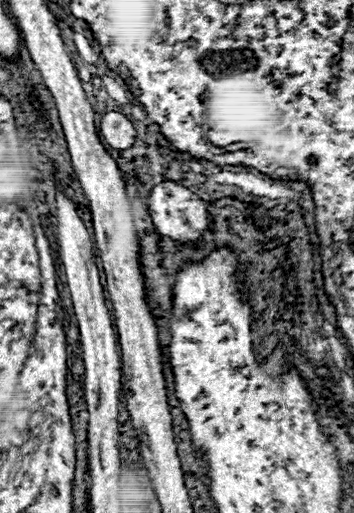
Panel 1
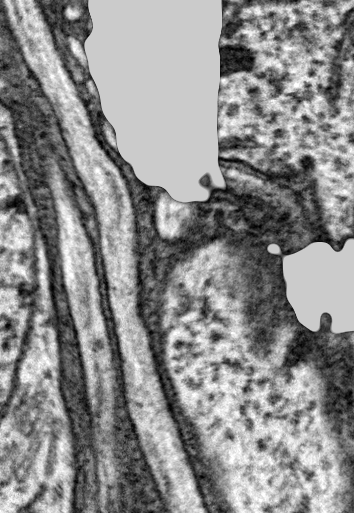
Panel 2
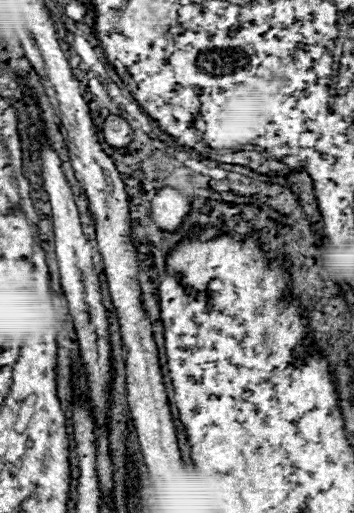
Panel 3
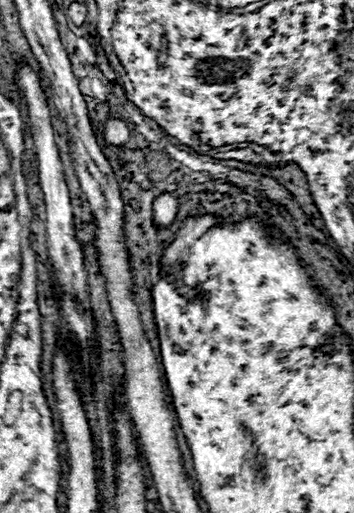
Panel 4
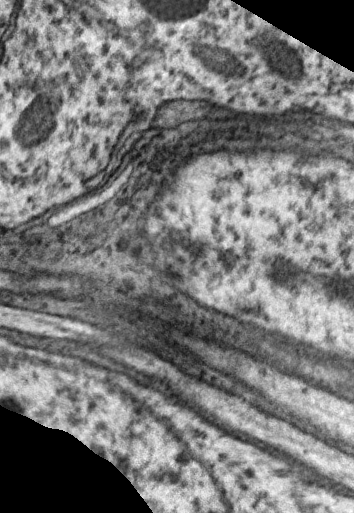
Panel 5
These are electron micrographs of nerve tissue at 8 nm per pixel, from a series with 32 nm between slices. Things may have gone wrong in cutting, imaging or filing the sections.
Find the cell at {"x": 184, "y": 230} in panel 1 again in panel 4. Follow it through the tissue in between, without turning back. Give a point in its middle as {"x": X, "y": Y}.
{"x": 166, "y": 208}

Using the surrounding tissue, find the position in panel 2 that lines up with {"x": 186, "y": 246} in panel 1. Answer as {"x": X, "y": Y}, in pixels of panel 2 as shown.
{"x": 180, "y": 248}

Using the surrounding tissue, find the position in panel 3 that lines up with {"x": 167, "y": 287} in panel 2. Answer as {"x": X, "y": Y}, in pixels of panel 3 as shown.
{"x": 170, "y": 277}

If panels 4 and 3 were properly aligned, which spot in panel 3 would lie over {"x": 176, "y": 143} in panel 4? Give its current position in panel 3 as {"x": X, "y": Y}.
{"x": 179, "y": 142}

